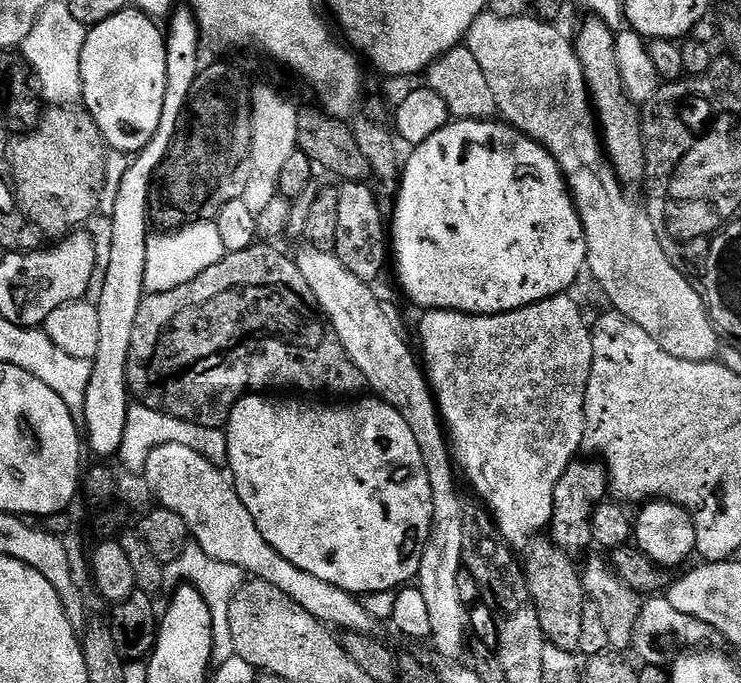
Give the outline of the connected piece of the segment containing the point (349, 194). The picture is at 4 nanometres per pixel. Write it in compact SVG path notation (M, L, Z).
M344 182L338 188L338 234L336 257L362 282L375 285L384 272L384 263L390 260L390 236L386 231L386 216L380 213L381 203L367 183Z

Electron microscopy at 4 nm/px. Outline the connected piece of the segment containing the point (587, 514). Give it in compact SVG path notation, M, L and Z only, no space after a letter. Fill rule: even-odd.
M575 460L568 465L562 478L555 484L554 506L552 507L551 522L548 527L549 539L554 541L564 553L574 558L579 556L588 546L593 545L592 515L605 501L609 493L607 469L603 463L589 460Z

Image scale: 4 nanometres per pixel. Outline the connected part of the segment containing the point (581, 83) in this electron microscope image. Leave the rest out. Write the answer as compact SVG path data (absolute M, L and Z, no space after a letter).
M486 10L470 26L466 47L474 58L478 58L482 74L486 74L486 82L494 93L497 113L513 128L525 132L531 140L542 145L554 162L558 162L568 181L568 191L572 194L586 234L587 271L592 271L593 278L604 287L611 307L627 320L642 326L642 330L646 330L646 334L650 334L650 338L654 338L654 342L658 342L666 354L674 354L674 358L682 358L686 362L712 360L721 337L708 314L708 307L704 305L704 297L685 273L668 263L668 255L662 248L662 242L658 242L658 234L654 230L654 222L650 222L647 207L643 203L635 204L628 197L624 189L627 187L608 161L576 45L556 27L555 23L532 14L502 18Z

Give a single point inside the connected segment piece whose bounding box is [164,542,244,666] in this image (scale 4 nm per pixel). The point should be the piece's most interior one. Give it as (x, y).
(217, 581)

